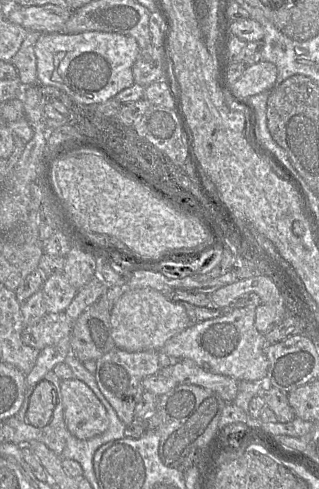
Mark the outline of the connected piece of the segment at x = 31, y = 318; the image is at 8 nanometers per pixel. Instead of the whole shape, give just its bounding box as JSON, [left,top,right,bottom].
[20,289,72,351]

